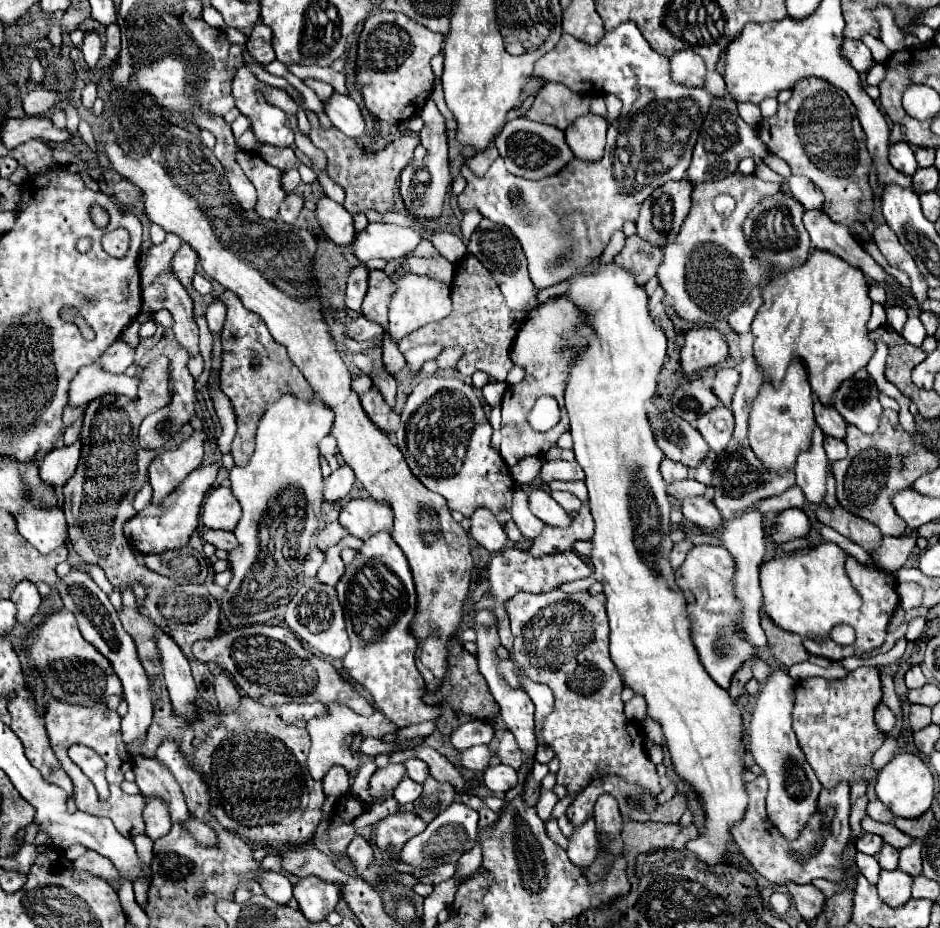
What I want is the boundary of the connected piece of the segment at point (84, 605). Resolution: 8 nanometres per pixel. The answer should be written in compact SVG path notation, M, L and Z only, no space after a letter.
M71 570L67 576L59 578L59 582L55 584L55 590L59 592L65 608L75 614L83 638L89 644L93 644L103 656L109 658L115 674L119 676L119 680L123 684L123 698L129 704L129 712L123 716L121 732L123 732L123 742L127 744L127 748L131 748L135 740L145 740L149 724L151 724L151 716L153 716L151 680L149 680L145 668L141 666L141 662L137 658L135 642L125 632L125 628L121 626L121 620L117 616L117 610L113 608L113 604L109 602L109 596L93 582L93 578L87 572Z

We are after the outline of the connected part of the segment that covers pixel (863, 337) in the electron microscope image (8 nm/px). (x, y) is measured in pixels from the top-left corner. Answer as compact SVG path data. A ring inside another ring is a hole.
M811 250L805 264L791 268L785 274L779 274L763 288L763 306L759 308L751 332L755 336L755 358L759 368L769 372L767 376L777 386L787 366L793 358L801 358L809 372L809 382L823 404L831 404L833 392L839 388L843 380L853 376L859 368L867 366L869 358L875 352L875 344L867 338L867 320L871 316L871 298L869 298L869 284L865 274L857 266L849 266L847 260L841 260L833 252L825 250Z

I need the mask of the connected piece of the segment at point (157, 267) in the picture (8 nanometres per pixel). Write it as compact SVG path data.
M167 234L167 238L159 246L151 246L149 248L149 254L145 258L145 264L141 268L141 284L143 284L143 288L147 284L151 284L155 280L155 276L165 266L169 266L169 262L173 260L175 252L179 250L179 246L181 246L181 238L175 236L175 234Z

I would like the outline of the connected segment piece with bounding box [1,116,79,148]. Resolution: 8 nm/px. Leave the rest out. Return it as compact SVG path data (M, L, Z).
M25 116L25 118L7 118L1 126L1 140L7 148L15 148L31 138L41 140L71 140L79 134L69 130L59 130L47 116Z

